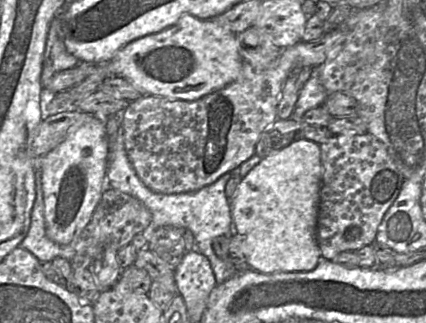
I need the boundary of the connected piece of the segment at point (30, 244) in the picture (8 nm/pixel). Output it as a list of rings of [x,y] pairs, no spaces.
[[[35,170],[36,198],[31,212],[31,224],[19,247],[32,253],[40,262],[48,262],[60,257],[71,264],[76,254],[75,245],[59,245],[46,235],[41,172],[42,170]]]

